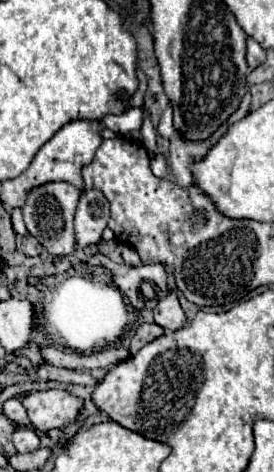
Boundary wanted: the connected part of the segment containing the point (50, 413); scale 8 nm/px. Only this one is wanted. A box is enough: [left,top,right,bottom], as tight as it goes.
[21,389,83,431]

